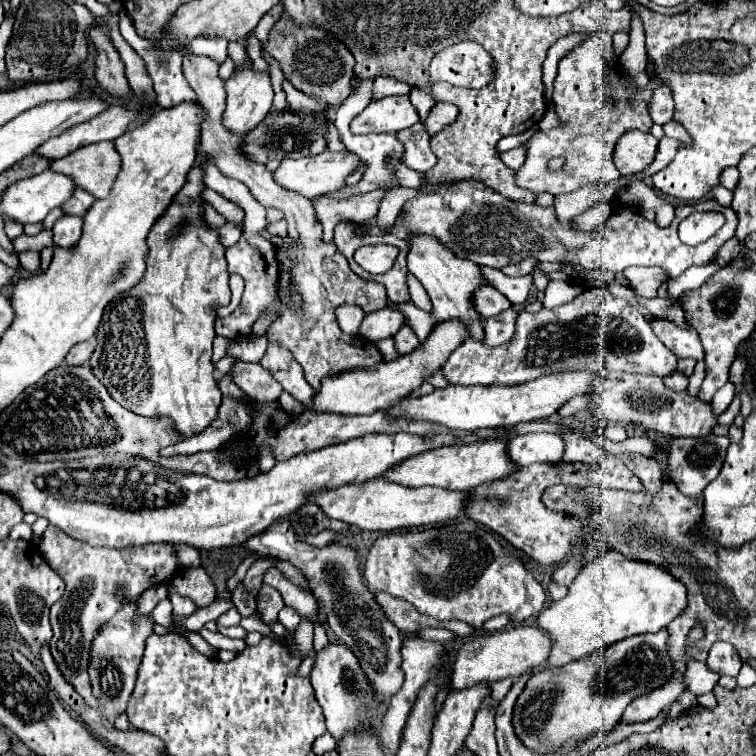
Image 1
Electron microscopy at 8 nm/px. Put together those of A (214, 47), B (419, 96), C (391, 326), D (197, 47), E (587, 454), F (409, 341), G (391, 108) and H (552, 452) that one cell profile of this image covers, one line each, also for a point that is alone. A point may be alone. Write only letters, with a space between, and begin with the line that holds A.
A D
B
C
E
F
G
H

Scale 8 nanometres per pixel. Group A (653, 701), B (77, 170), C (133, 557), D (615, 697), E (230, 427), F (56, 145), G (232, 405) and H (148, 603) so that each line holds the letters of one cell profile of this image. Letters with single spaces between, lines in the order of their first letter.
A
B
C
D
E G
F
H

